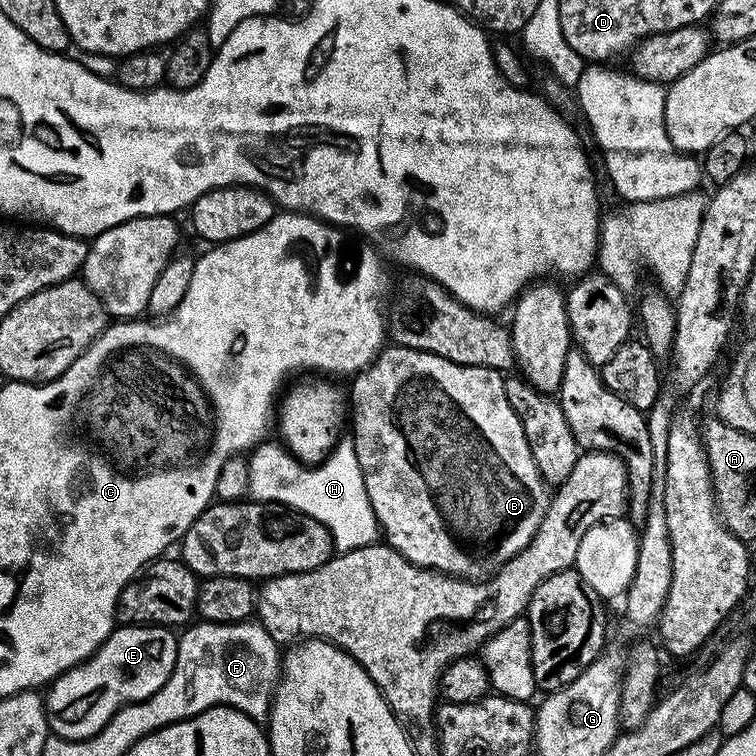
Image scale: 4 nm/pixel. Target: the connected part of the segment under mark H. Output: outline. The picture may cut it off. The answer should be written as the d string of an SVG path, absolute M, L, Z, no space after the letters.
M341 439L317 465L301 463L286 448L276 444L270 443L270 440L263 441L251 451L247 459L247 495L251 501L286 505L322 522L332 536L337 553L377 543L378 525L360 469L362 457L353 450L351 439Z

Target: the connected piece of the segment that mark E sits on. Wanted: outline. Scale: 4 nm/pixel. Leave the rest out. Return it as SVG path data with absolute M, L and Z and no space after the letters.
M155 624L113 628L104 645L90 659L68 672L63 672L57 680L47 685L46 708L49 729L64 740L89 740L91 736L104 729L106 722L110 722L112 715L122 706L121 702L135 702L150 698L168 681L174 670L177 639L175 631Z

